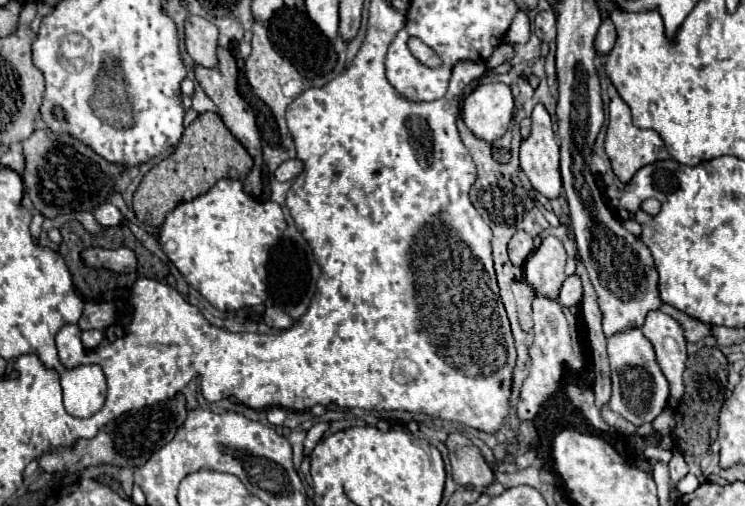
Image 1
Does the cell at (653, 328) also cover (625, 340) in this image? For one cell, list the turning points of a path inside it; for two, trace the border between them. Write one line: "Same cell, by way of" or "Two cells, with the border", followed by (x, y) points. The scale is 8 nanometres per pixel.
Two cells, with the border (641, 328), (644, 337), (652, 343), (656, 361), (664, 377), (668, 380), (668, 407)

